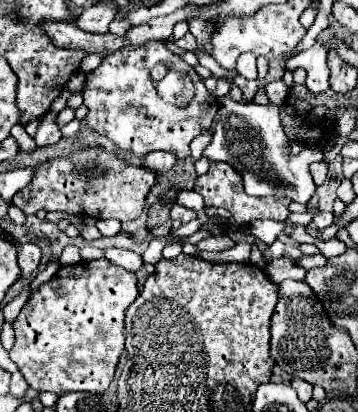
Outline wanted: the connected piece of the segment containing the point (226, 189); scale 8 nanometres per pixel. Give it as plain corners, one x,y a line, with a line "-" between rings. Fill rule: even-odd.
213,161
209,171
205,175
199,175
197,181
195,181
195,187
193,187
199,195
203,195
205,199
205,205
207,207
215,207
215,209
227,209
233,217
235,223
243,225
243,227
249,227
251,221
255,219
273,219
273,221
285,221
287,215
289,215
289,205
291,201
289,199
279,199
279,197
249,197
245,191
243,191
243,179
241,175
229,165
229,163
219,163
219,161

